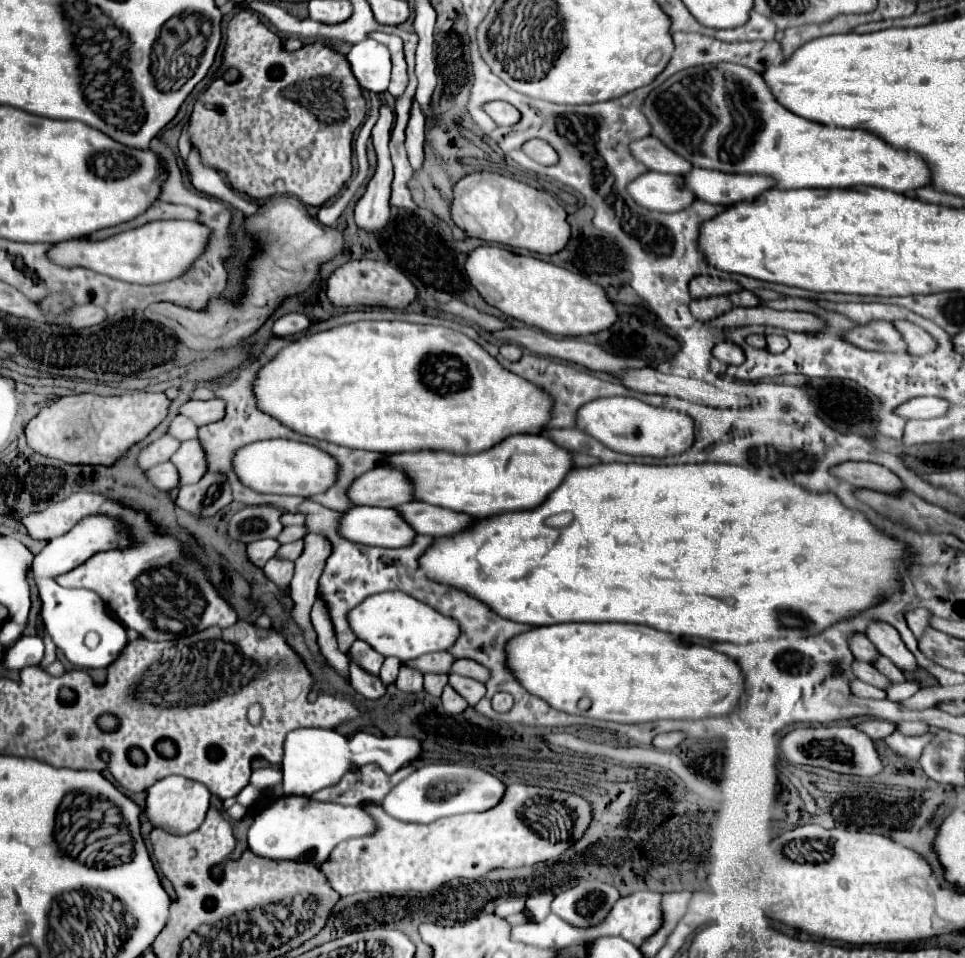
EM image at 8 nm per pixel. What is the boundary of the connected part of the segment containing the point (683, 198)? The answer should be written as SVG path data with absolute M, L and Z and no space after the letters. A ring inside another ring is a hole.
M647 171L627 185L629 197L643 209L675 213L685 209L695 197L683 187L681 175L665 175Z

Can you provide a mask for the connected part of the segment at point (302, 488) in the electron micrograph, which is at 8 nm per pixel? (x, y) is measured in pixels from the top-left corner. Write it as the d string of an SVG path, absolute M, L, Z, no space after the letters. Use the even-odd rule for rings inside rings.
M273 439L273 441L255 441L247 447L241 447L241 451L235 451L233 471L245 487L257 493L311 497L327 491L335 483L337 463L331 455L319 451L313 445L287 439Z

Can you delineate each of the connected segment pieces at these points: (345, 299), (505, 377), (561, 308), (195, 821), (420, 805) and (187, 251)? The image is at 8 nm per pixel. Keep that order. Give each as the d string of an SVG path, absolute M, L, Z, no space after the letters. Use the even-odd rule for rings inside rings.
M347 261L339 269L333 271L333 275L327 281L327 297L337 307L351 307L351 305L379 305L379 307L391 307L401 309L407 307L417 295L417 289L413 283L395 267L383 261Z
M355 321L319 331L283 347L253 381L259 411L279 419L295 433L377 453L445 449L477 453L515 433L539 433L549 421L551 397L503 369L483 347L467 335L439 327L405 321Z
M483 245L473 249L465 261L465 273L469 283L489 305L497 307L507 317L551 335L589 335L609 329L617 319L617 311L605 297L603 287L563 267L535 257L517 255L503 247Z
M171 775L171 777L157 781L153 787L147 789L145 815L153 827L159 827L173 835L187 835L199 829L199 825L203 823L209 811L209 801L211 801L211 793L203 783Z
M435 763L417 769L399 785L395 785L381 801L381 807L387 809L387 813L399 821L433 823L447 815L487 811L489 807L495 807L499 803L503 791L505 785L491 773L485 773L475 767L467 767L465 763L449 763L449 765Z
M151 221L101 241L93 241L89 237L61 241L49 249L47 257L59 267L83 267L119 281L153 285L183 275L185 269L189 269L189 265L203 253L207 237L209 229L197 221Z

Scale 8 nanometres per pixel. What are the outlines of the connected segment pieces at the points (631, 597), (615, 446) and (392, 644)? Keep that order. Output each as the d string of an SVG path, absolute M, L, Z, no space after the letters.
M599 463L593 467L573 467L561 487L557 487L539 507L525 511L507 511L475 519L471 527L451 537L439 537L417 559L417 567L427 579L447 583L447 587L463 587L467 595L483 599L491 611L507 615L517 623L553 625L567 621L621 621L649 625L677 637L701 637L725 643L753 643L773 637L807 637L817 635L839 619L851 617L877 603L881 595L889 595L901 587L901 571L905 547L897 539L879 533L863 513L841 505L833 493L809 493L795 483L781 479L743 479L753 471L727 463L695 463L695 465L641 465L641 463Z
M605 397L593 399L579 407L575 417L575 427L587 431L587 435L595 435L599 443L611 447L613 451L627 455L651 455L651 457L667 457L683 453L695 437L693 421L677 411L651 407L641 403L635 397Z
M387 591L367 597L349 611L347 621L357 639L371 645L383 657L397 657L403 663L425 653L445 651L459 635L459 625L455 619L443 617L427 603L421 603L403 591Z

